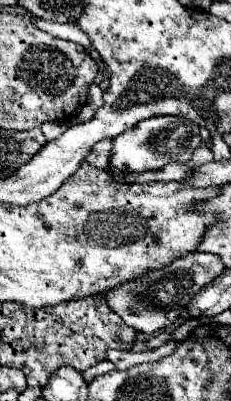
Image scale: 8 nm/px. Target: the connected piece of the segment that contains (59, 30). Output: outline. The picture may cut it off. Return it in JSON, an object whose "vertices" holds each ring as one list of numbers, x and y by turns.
{"vertices":[[36,18,36,24,42,26,44,32,52,34,52,36,58,36,58,38,66,38,66,40,72,40,74,44,80,44,84,48,92,48,92,42,88,38,88,34,76,24,76,22,66,22,66,24,52,24,48,20,40,20]]}

